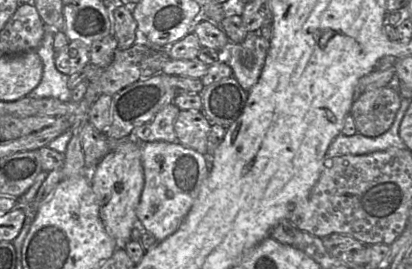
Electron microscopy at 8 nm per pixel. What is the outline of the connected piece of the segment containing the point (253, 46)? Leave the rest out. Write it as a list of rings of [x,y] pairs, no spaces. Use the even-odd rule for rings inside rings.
[[[248,32],[241,43],[229,43],[223,61],[232,68],[233,77],[249,92],[258,82],[265,64],[270,41],[260,32]]]

